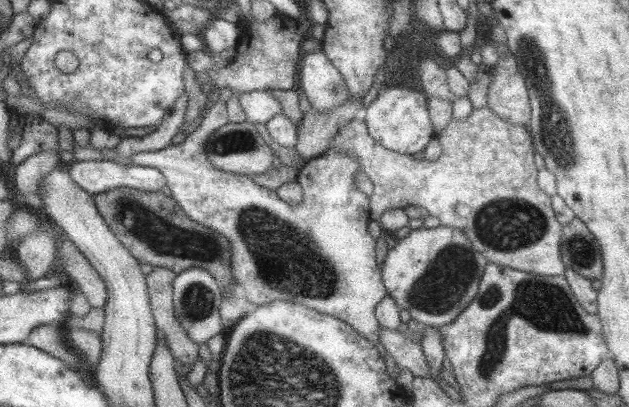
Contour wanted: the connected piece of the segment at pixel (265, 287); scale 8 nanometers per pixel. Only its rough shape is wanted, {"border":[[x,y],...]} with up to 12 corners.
{"border":[[227,103],[129,156],[231,246],[253,306],[304,304],[378,342],[387,293],[361,166],[331,145],[288,205],[216,168]]}

